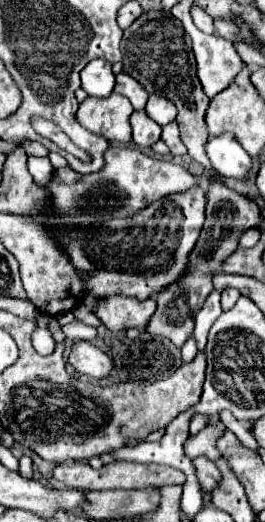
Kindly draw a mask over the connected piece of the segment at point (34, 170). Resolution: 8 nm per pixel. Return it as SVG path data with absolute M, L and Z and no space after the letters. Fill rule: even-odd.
M28 155L28 171L40 187L48 187L54 181L54 175L56 175L56 169L48 161L48 157Z

